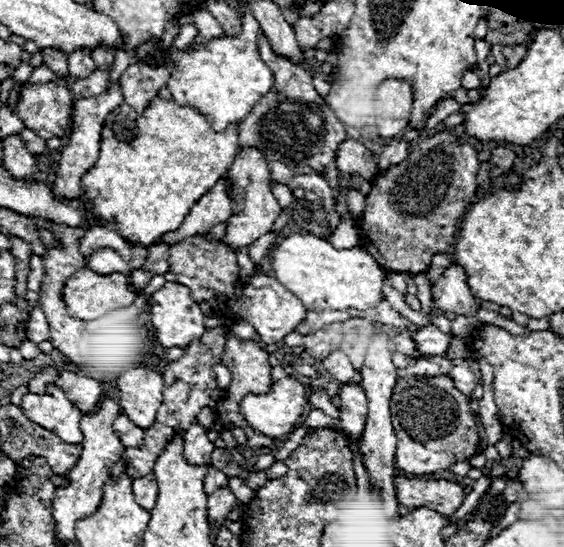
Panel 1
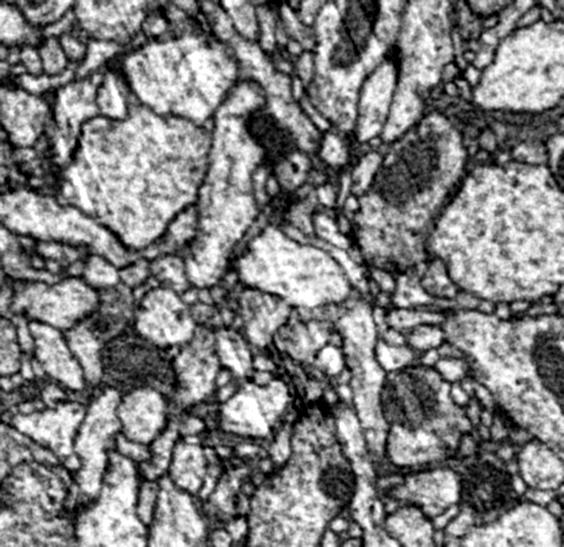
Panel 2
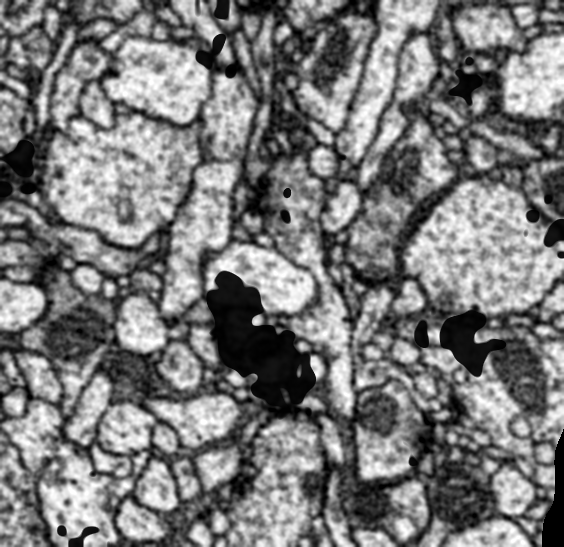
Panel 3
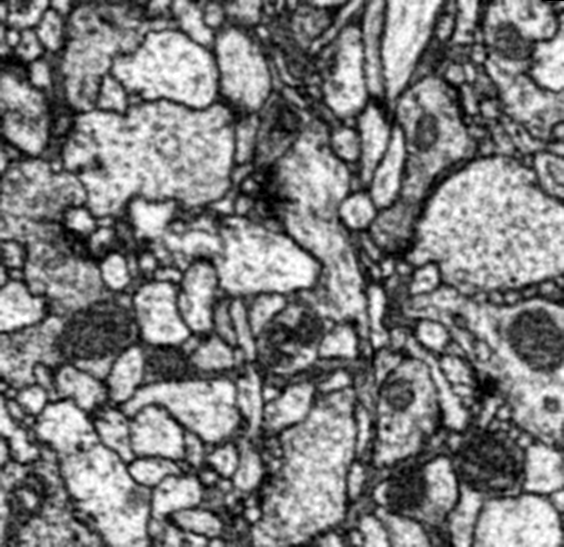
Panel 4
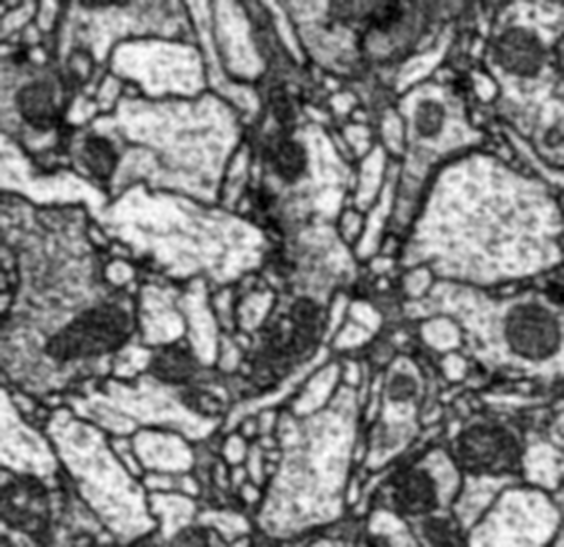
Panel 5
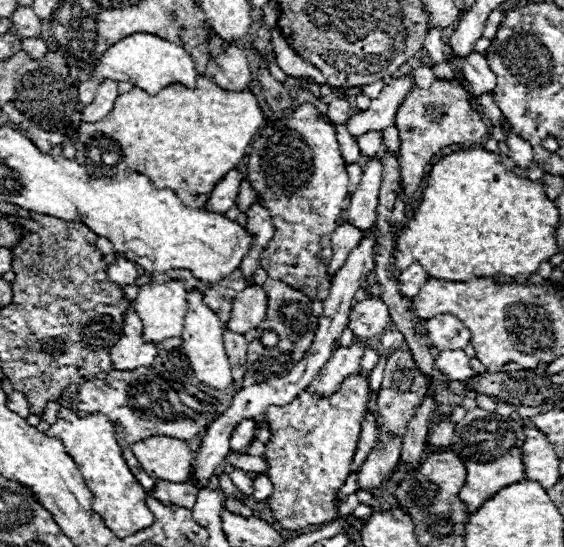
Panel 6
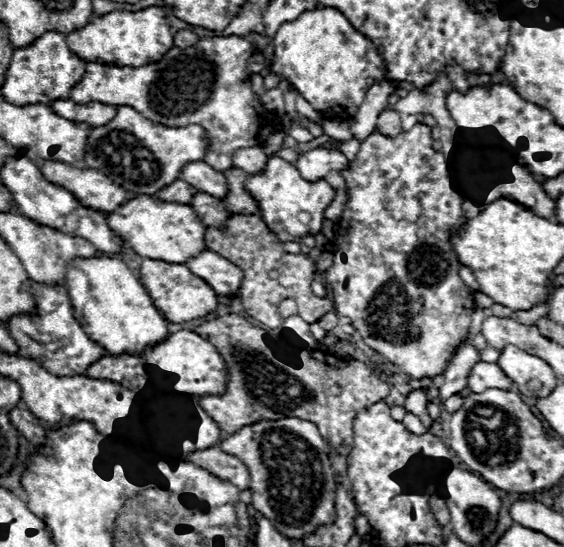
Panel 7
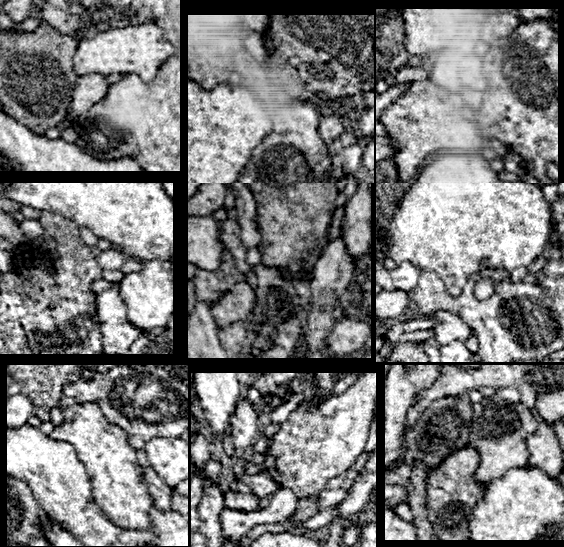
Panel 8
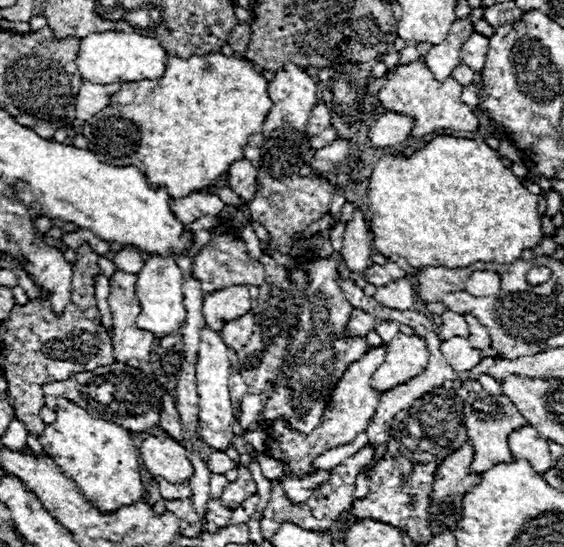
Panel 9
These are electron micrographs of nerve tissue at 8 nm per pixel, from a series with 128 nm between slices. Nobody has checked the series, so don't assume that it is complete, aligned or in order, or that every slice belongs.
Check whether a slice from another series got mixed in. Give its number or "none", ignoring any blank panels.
7

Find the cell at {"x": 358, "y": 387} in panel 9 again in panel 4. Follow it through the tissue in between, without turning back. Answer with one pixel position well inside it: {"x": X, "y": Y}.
{"x": 305, "y": 499}

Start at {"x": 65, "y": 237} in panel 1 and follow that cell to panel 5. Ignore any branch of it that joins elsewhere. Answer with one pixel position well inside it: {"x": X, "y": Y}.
{"x": 198, "y": 411}

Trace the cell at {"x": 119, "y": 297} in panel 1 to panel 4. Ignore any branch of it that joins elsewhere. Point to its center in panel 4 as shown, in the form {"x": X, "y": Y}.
{"x": 3, "y": 310}

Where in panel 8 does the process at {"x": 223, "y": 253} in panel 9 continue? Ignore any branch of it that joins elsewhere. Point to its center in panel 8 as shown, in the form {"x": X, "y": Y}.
{"x": 210, "y": 287}

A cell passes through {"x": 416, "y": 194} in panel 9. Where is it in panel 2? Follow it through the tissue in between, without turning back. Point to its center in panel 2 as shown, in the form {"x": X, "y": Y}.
{"x": 511, "y": 235}

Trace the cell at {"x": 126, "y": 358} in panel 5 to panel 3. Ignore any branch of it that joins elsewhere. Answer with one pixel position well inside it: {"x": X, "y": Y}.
{"x": 96, "y": 397}

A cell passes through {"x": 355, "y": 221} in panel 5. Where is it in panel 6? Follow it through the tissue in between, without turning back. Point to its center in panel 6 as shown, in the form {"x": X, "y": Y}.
{"x": 346, "y": 239}

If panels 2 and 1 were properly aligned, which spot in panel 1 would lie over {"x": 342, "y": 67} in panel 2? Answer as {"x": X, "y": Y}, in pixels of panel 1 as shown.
{"x": 366, "y": 69}

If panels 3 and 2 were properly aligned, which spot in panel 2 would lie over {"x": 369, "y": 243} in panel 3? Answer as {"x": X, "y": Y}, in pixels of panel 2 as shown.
{"x": 388, "y": 227}

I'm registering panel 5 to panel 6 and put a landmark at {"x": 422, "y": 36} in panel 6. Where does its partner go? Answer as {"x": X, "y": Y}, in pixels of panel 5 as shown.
{"x": 422, "y": 36}

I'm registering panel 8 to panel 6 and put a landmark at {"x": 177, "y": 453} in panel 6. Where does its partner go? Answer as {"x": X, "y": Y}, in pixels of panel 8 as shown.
{"x": 183, "y": 452}

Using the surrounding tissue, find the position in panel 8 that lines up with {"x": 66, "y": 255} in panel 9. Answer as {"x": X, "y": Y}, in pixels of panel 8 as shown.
{"x": 56, "y": 248}

